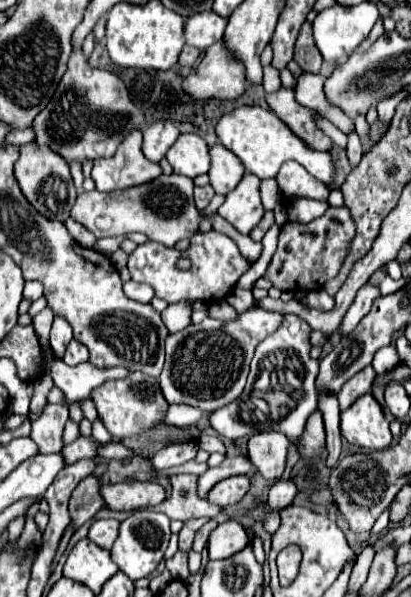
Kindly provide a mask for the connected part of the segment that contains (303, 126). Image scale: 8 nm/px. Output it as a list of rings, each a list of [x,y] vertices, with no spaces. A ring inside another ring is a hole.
[[[281,87],[275,93],[267,93],[265,99],[269,107],[277,113],[277,117],[283,119],[291,127],[293,133],[297,133],[303,141],[307,141],[307,145],[311,145],[313,149],[321,149],[321,151],[331,149],[333,145],[331,139],[325,137],[313,121],[315,111],[305,109],[303,105],[297,103],[293,87]]]

